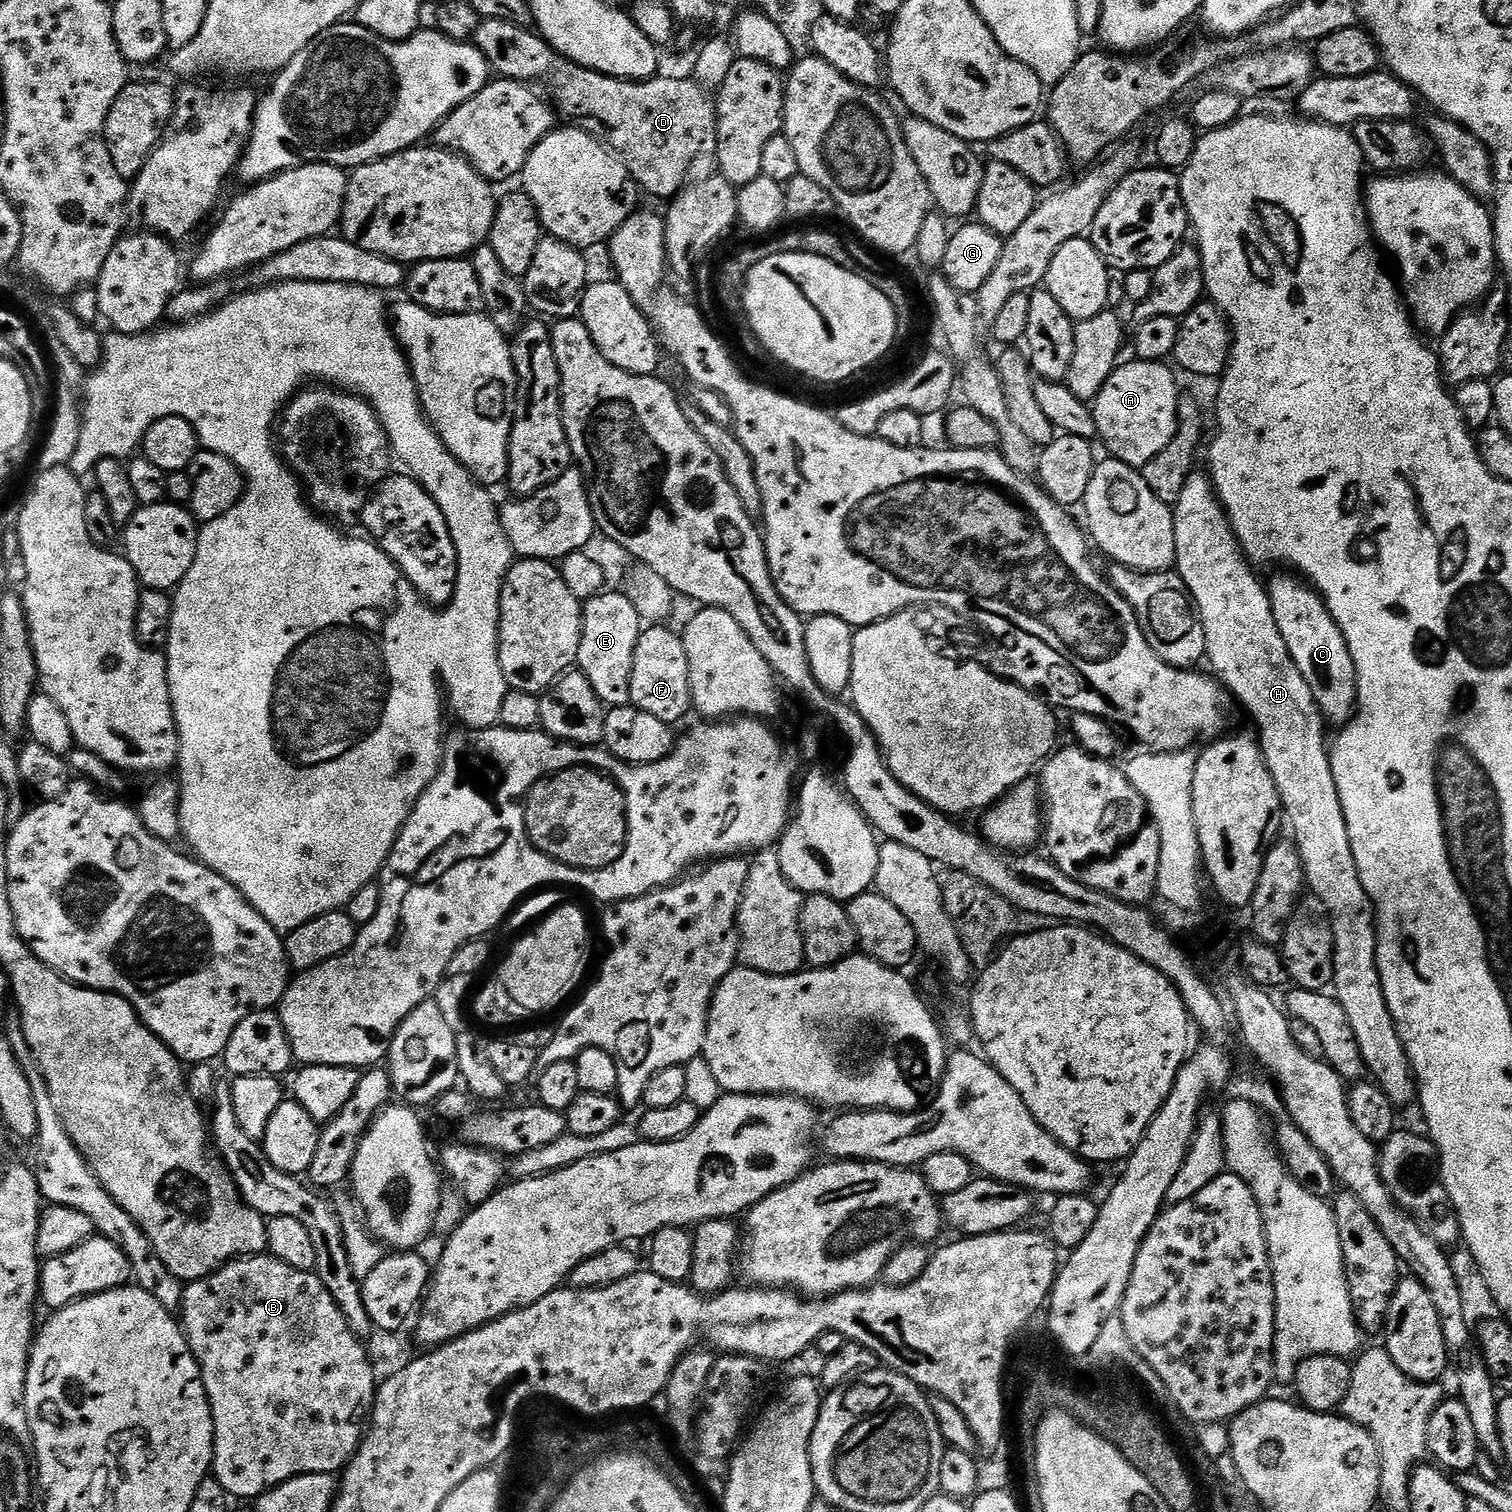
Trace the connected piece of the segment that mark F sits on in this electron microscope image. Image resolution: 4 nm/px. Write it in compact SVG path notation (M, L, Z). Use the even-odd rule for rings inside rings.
M648 626L641 631L638 646L634 646L634 666L628 679L628 698L631 707L646 710L646 714L654 714L654 718L662 718L662 722L676 726L690 712L690 666L683 639L664 627L668 626Z

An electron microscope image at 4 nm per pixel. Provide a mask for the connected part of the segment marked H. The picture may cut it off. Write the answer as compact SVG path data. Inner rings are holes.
M1193 471L1186 486L1182 486L1182 498L1178 498L1172 517L1176 543L1174 568L1179 572L1182 582L1186 582L1192 601L1200 612L1200 621L1204 627L1202 648L1206 653L1206 660L1212 663L1211 671L1218 677L1219 683L1235 699L1236 696L1240 699L1241 706L1256 719L1256 724L1260 727L1258 743L1264 751L1270 778L1274 778L1274 786L1278 790L1283 819L1287 827L1288 824L1292 827L1290 836L1304 863L1304 879L1311 895L1324 903L1332 923L1334 978L1331 987L1336 1001L1342 1006L1342 1010L1346 1010L1346 1019L1354 1030L1354 1038L1358 1038L1358 1050L1362 1050L1367 1075L1380 1085L1392 1104L1403 1106L1411 1100L1413 1103L1418 1096L1418 1085L1416 1077L1412 1075L1412 1063L1402 1046L1402 1038L1398 1038L1390 1006L1386 1006L1386 994L1382 990L1382 978L1376 961L1376 911L1372 899L1362 886L1358 866L1354 862L1350 830L1346 826L1346 814L1342 810L1338 786L1332 773L1332 757L1326 747L1326 740L1324 744L1326 721L1320 714L1320 707L1314 702L1314 694L1310 694L1310 686L1306 686L1306 678L1302 678L1298 666L1290 658L1286 642L1278 630L1278 622L1274 622L1274 610L1270 606L1267 587L1262 580L1260 584L1259 578L1252 573L1255 571L1240 551L1240 543L1236 541L1232 527L1228 525L1227 515L1216 497L1211 479L1203 471Z

